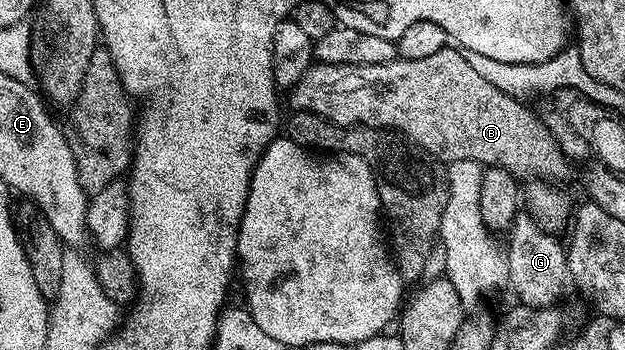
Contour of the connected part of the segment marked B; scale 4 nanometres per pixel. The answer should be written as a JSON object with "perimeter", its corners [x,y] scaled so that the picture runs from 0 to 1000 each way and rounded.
{"perimeter":[[[733,134],[706,140],[698,146],[698,157],[685,157],[680,169],[632,169],[602,191],[504,180],[486,226],[480,226],[480,237],[462,257],[461,277],[472,314],[504,323],[533,357],[590,357],[629,374],[709,466],[762,457],[773,477],[810,480],[829,511],[869,511],[877,523],[899,523],[912,494],[914,463],[880,383],[872,343],[862,329],[859,334],[830,280],[810,269],[776,229],[749,180],[741,143]]]}

